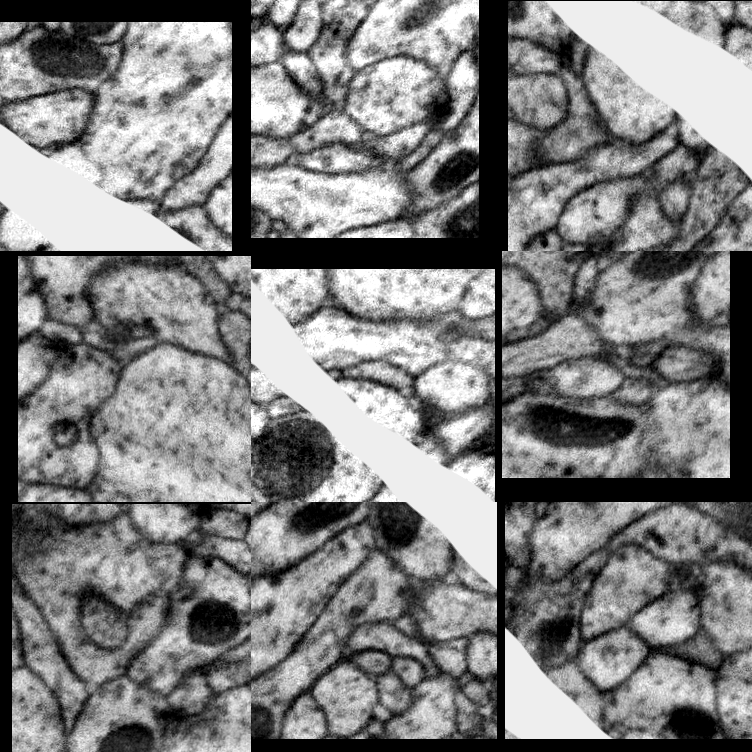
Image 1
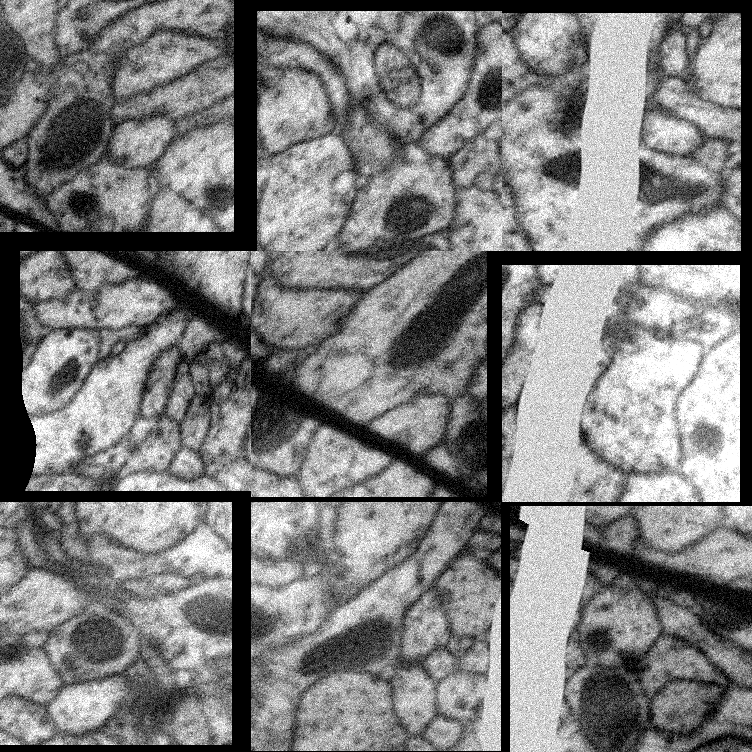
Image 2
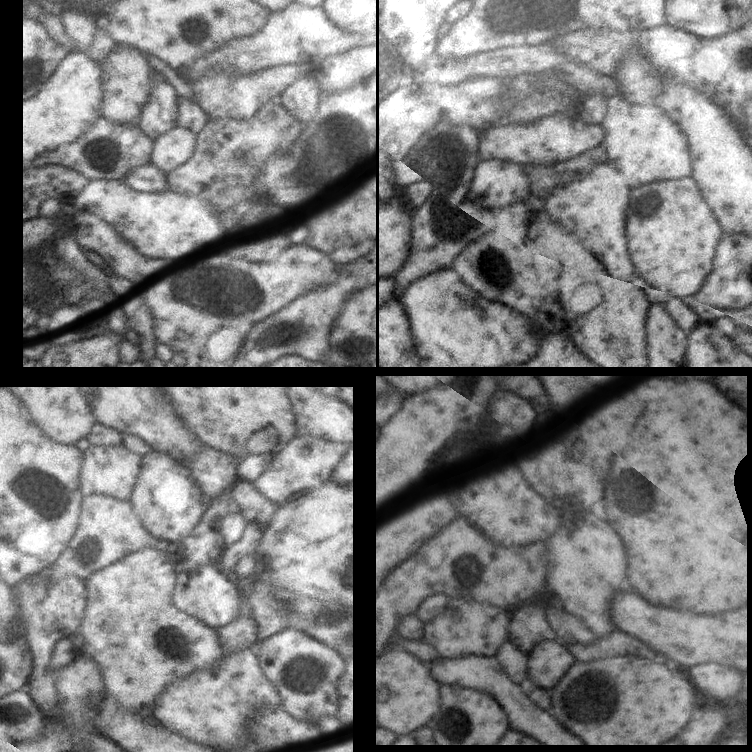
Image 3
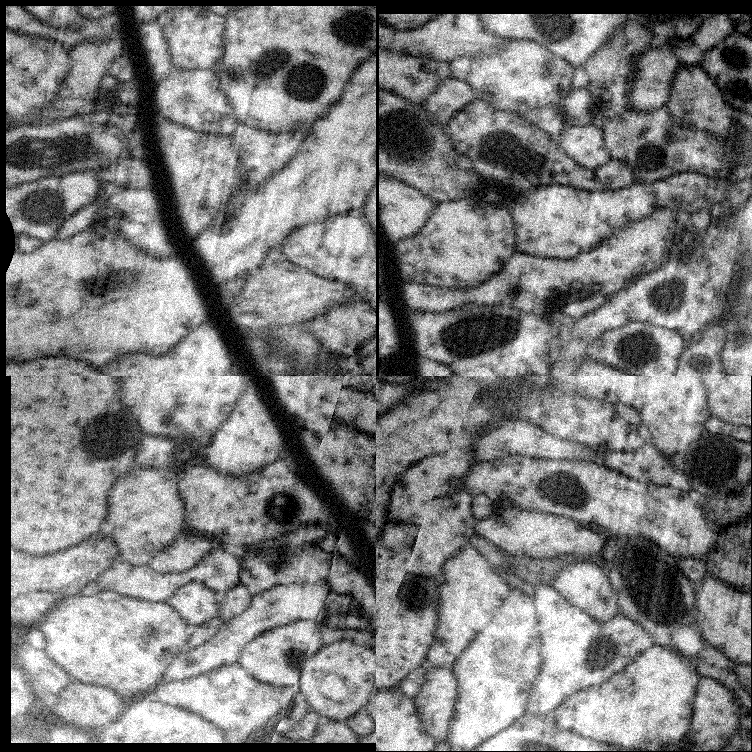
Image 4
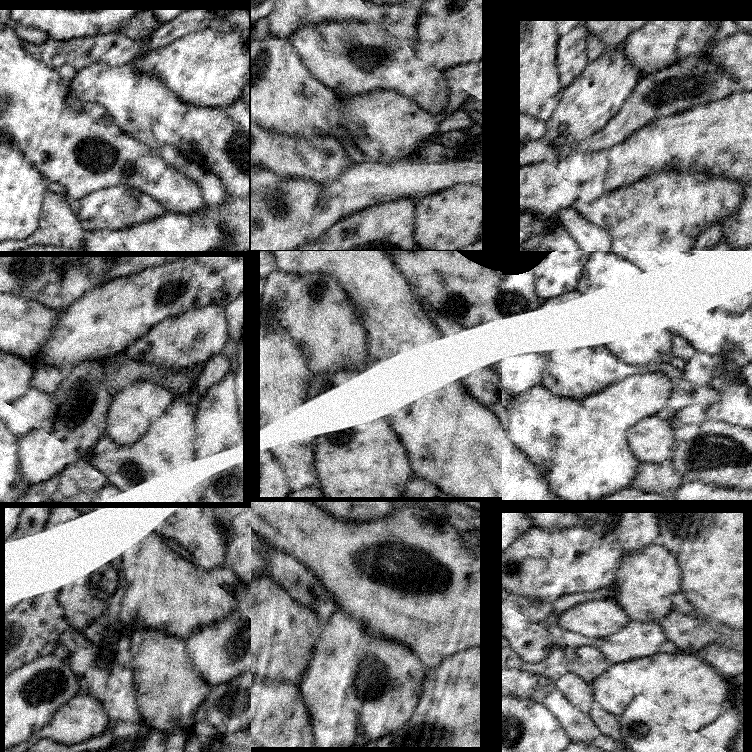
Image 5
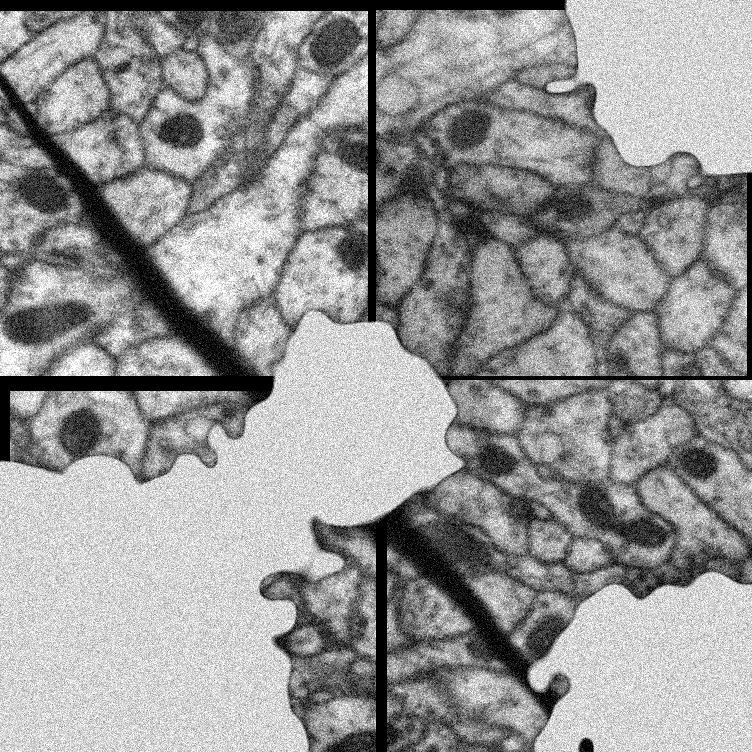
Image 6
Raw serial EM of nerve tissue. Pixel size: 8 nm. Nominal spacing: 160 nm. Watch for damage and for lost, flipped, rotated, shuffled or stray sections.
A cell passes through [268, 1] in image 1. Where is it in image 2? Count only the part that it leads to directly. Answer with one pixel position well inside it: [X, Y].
[156, 395]

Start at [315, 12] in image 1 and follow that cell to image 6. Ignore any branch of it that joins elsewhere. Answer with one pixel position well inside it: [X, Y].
[548, 543]

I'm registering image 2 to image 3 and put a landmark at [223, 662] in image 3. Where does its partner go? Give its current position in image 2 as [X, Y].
[685, 188]

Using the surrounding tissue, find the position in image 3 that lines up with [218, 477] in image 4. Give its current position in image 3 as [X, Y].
[534, 530]

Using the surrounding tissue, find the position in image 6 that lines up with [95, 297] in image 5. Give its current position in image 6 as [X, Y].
[596, 136]

